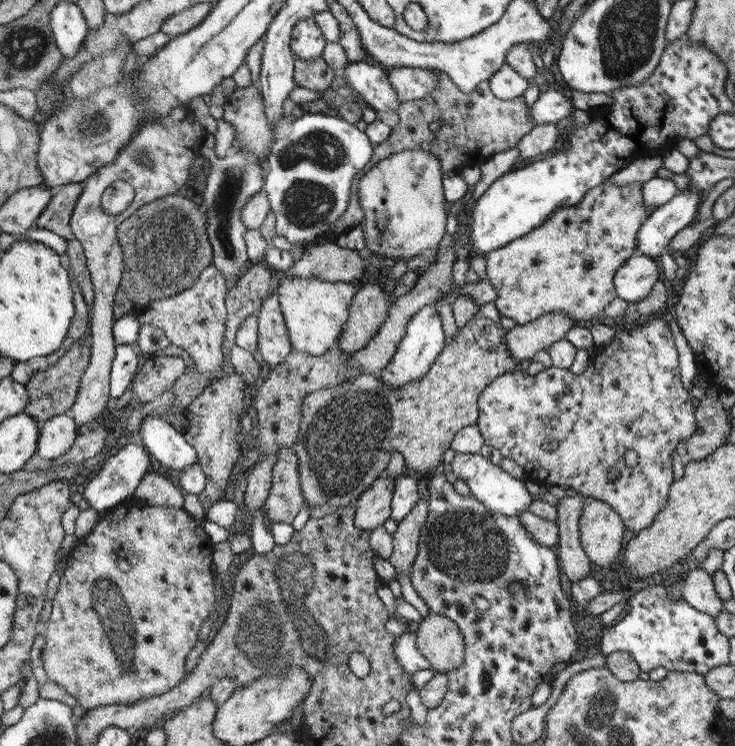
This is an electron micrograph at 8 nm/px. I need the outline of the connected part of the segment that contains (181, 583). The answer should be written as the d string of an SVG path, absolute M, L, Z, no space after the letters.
M127 498L117 508L103 512L99 516L99 522L93 526L91 534L81 538L79 544L67 554L67 568L59 580L59 588L53 596L51 614L45 624L47 630L45 630L45 646L43 646L43 670L47 674L47 680L51 684L57 684L65 696L77 698L79 706L87 710L111 706L111 704L133 704L137 700L161 696L173 690L173 686L179 684L179 680L185 676L185 658L197 640L203 620L211 610L213 594L215 592L211 582L211 546L203 528L193 518L189 518L183 512L183 508L179 510L179 508L165 508L165 506L147 506L141 500L131 502Z

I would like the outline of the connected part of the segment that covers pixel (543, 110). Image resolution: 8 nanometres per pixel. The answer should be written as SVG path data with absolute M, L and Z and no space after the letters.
M545 88L539 92L539 98L533 104L533 118L537 124L541 122L557 122L561 118L571 116L573 104L569 96L563 96L561 92L553 90L553 88Z

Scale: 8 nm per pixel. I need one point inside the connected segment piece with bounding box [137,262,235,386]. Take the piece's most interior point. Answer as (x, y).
(196, 320)

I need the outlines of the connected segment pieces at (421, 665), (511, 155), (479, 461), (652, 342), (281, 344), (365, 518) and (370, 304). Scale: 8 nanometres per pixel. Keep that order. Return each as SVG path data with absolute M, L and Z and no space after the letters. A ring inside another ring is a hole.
M409 624L399 638L393 638L393 646L391 646L391 656L397 662L399 672L405 676L417 674L421 670L429 670L427 660L421 658L421 654L415 648L415 640L417 640L415 626L417 624Z
M511 148L507 152L501 152L501 154L495 154L491 156L491 160L483 162L479 166L481 170L481 182L475 184L475 192L473 192L473 204L471 204L471 210L469 210L469 220L471 220L471 212L473 212L473 206L477 204L477 200L483 196L483 192L497 180L501 178L503 174L509 172L509 168L515 164L515 158L517 158L517 152Z
M455 454L449 464L451 464L451 472L457 476L457 480L465 482L471 496L475 500L479 500L481 504L485 504L489 512L497 512L497 514L503 514L503 516L509 516L509 518L519 518L521 512L529 512L533 498L527 494L523 482L511 478L499 466L489 464L479 454Z
M653 318L653 320L645 320L641 324L635 324L633 330L629 332L615 332L615 336L611 338L611 342L607 342L605 346L597 348L597 352L589 358L589 364L581 370L581 374L575 374L571 370L563 370L563 368L547 368L535 376L529 376L525 372L513 372L513 374L503 374L501 378L495 378L487 388L485 392L481 394L479 398L479 408L481 408L481 414L479 414L479 422L477 422L477 432L481 434L483 442L487 446L493 446L495 450L499 450L501 458L509 458L509 460L515 460L529 482L537 482L541 486L561 486L563 490L575 490L579 496L587 498L587 500L601 500L601 502L607 502L617 514L621 514L621 518L625 520L625 532L631 532L633 536L639 534L641 530L647 530L657 514L661 510L667 508L667 500L669 500L669 488L671 488L671 452L675 452L675 446L679 444L679 440L687 440L695 428L695 422L693 420L693 406L691 406L691 398L689 394L683 390L681 386L681 380L679 380L679 368L677 368L677 348L675 348L675 336L673 336L673 330L671 330L671 324L667 318ZM627 450L633 450L637 452L637 464L633 466L627 466L625 464L625 452ZM615 466L619 468L619 478L615 478L615 482L607 482L607 470Z
M269 294L263 300L261 308L257 310L255 318L259 326L257 352L259 352L261 362L265 364L265 368L281 366L281 362L285 362L285 358L293 352L293 344L289 338L285 316L279 306L279 296Z
M379 476L357 500L355 510L355 526L365 530L375 530L391 520L391 502L395 490L395 478Z
M377 278L373 284L363 282L349 308L349 320L343 326L343 334L337 338L337 348L347 352L363 350L389 318L387 308L389 304L383 284Z

